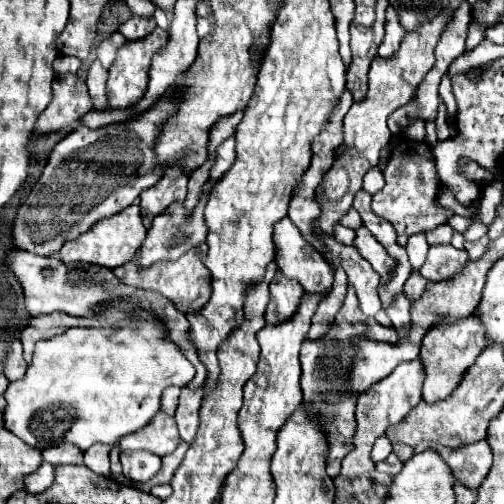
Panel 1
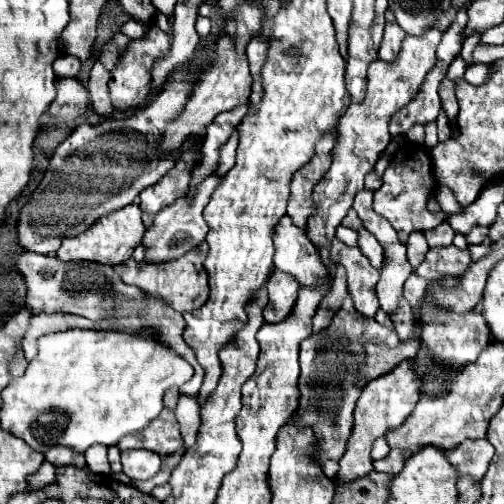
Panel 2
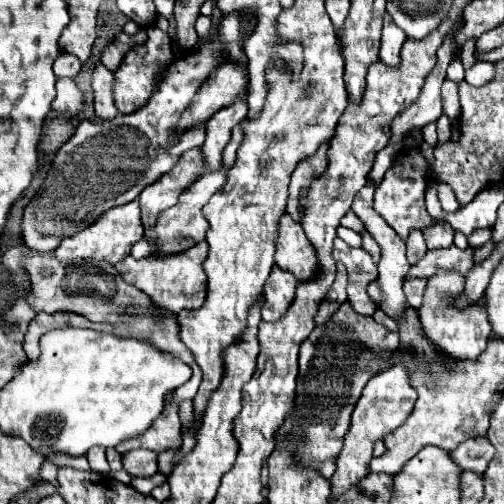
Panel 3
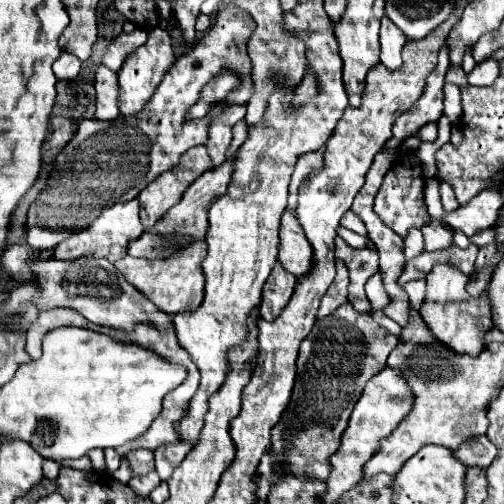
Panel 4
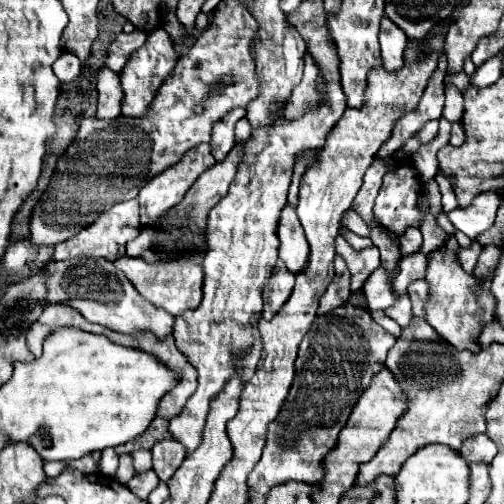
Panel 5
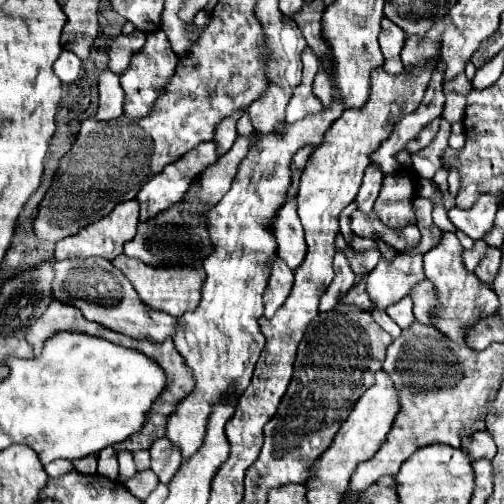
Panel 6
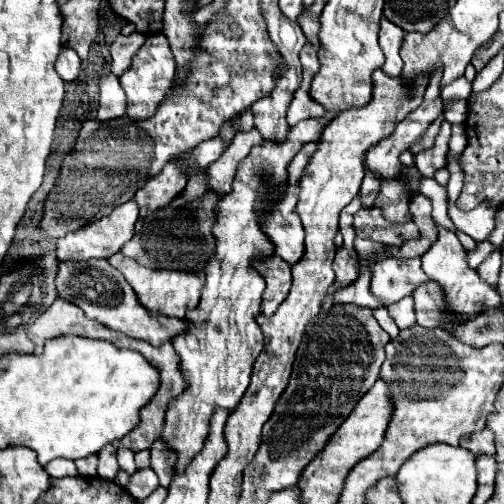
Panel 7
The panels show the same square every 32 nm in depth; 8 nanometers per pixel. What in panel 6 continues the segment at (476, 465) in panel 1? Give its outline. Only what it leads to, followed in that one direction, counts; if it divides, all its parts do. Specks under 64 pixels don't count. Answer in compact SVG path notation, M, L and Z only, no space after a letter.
M476 432L470 438L464 438L462 448L468 452L472 460L480 460L480 458L492 460L496 456L496 444L492 436L488 436L488 432Z

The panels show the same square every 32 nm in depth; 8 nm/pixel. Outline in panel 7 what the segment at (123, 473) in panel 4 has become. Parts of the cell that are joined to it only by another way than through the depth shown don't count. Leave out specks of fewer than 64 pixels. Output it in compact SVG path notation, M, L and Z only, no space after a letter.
M119 448L117 450L117 461L120 469L132 475L137 470L135 465L135 453L127 448Z

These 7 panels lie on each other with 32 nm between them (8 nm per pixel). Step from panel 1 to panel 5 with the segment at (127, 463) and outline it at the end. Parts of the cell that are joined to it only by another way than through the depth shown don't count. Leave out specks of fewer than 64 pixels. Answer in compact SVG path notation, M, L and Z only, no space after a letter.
M136 450L136 452L132 452L130 456L132 456L132 462L134 462L134 470L136 470L136 474L142 474L142 472L152 470L150 450Z

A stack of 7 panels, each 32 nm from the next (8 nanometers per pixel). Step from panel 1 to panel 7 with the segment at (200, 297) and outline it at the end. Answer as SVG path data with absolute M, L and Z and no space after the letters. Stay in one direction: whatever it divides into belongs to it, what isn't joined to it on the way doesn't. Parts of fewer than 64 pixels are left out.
M114 254L108 262L126 276L130 286L138 294L142 306L152 310L152 312L182 318L186 312L194 310L198 300L200 300L200 290L204 286L204 276L190 274L190 272L174 272L174 270L150 270L150 268L144 268L142 264L136 264L136 260L126 258L122 254Z

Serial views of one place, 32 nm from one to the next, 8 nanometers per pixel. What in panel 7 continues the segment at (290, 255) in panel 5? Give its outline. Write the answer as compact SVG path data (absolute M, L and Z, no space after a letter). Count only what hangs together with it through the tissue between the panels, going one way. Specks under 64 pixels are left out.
M284 192L280 204L276 204L276 208L262 222L264 232L274 242L276 254L290 266L296 264L296 260L300 260L304 254L304 228L294 212L296 200L298 198L294 194Z

